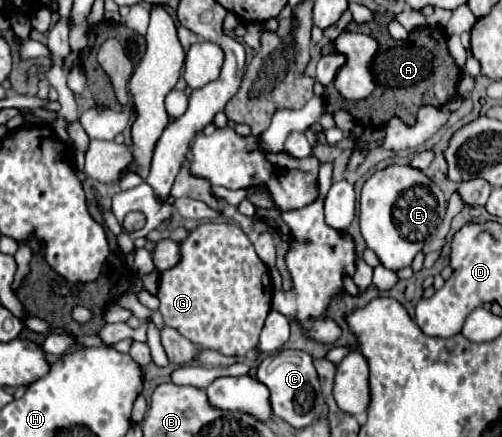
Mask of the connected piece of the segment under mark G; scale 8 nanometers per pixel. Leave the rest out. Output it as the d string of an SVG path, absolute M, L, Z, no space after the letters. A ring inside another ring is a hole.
M200 223L198 227L188 231L188 237L180 243L180 261L170 269L170 271L162 271L160 273L160 281L158 281L158 299L160 299L160 313L164 319L164 325L176 329L180 335L184 335L188 341L192 341L194 345L200 345L204 349L214 349L220 351L224 355L246 355L252 347L258 345L258 335L262 331L264 319L270 313L270 299L272 299L272 279L270 279L270 271L268 267L260 261L260 257L254 251L252 241L248 239L248 235L234 223Z

